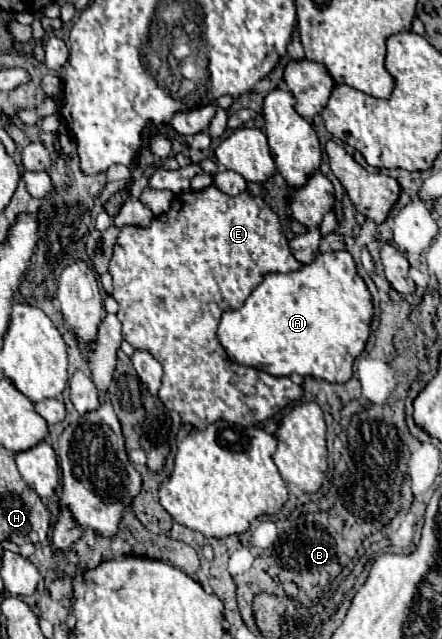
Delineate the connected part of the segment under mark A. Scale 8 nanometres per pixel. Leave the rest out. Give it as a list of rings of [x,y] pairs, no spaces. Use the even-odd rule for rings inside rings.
[[[347,251],[319,253],[311,263],[293,273],[269,273],[239,309],[227,309],[221,317],[217,339],[227,357],[243,367],[255,367],[269,375],[313,375],[329,383],[347,383],[353,377],[353,361],[365,349],[373,319],[371,295],[357,275]]]

